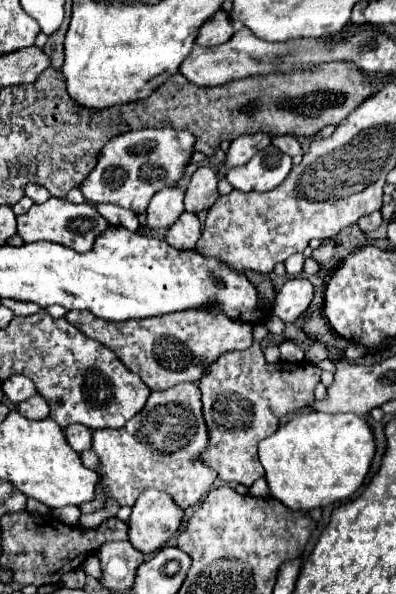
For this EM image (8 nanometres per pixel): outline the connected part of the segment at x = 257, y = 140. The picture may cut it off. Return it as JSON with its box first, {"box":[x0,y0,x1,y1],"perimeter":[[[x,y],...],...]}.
{"box":[226,132,272,166],"perimeter":[[[256,132],[256,134],[242,134],[232,140],[230,150],[226,154],[226,166],[240,166],[246,164],[258,150],[266,148],[272,142],[270,134]]]}

